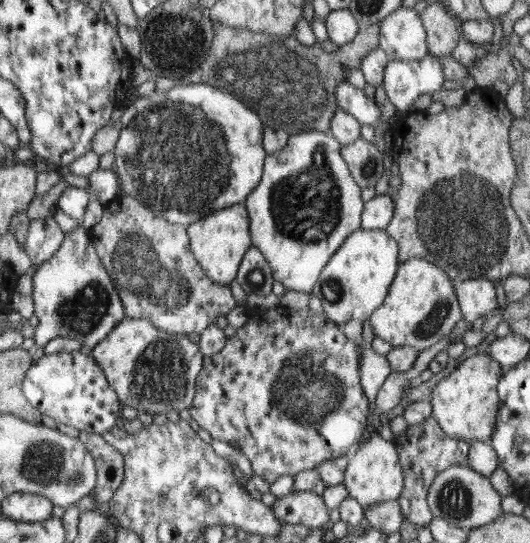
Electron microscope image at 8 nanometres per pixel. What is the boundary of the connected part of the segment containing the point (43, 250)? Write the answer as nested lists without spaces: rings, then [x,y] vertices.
[[[50,215],[29,221],[23,249],[33,264],[48,260],[64,243],[65,233]]]

